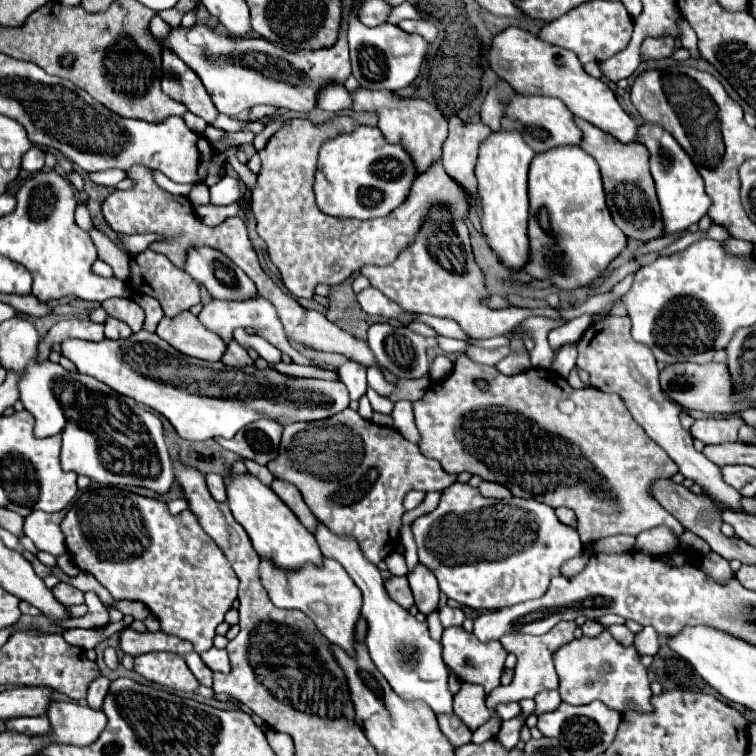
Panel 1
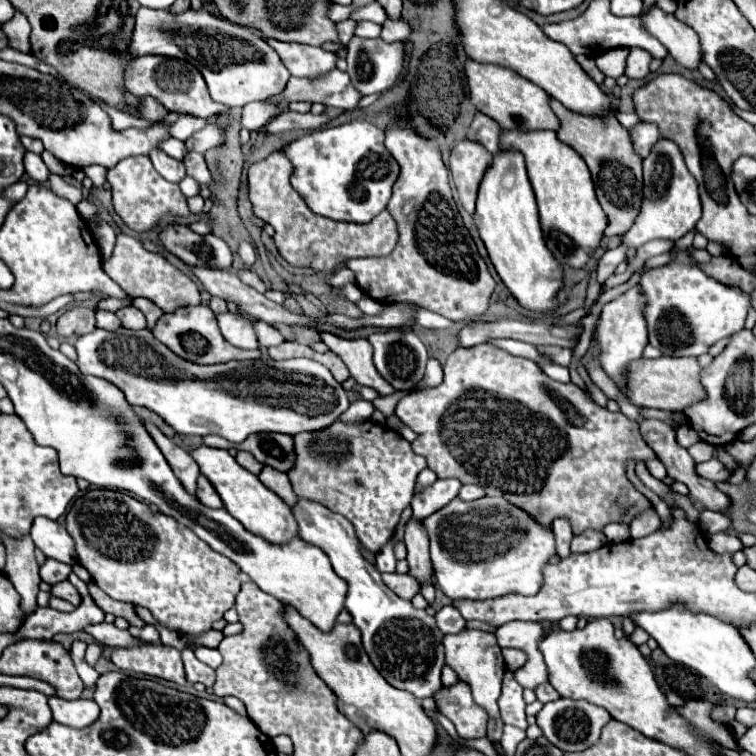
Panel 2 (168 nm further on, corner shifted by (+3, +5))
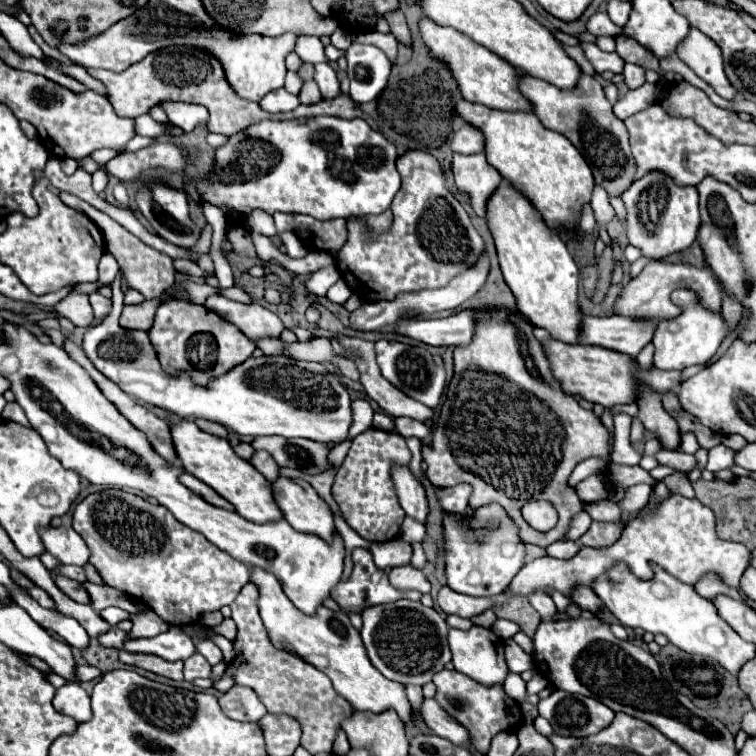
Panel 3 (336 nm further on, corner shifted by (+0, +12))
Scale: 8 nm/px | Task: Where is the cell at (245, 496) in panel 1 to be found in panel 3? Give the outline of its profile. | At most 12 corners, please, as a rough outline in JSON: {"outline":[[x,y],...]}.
{"outline":[[171,426],[185,472],[259,524],[283,518],[271,482],[225,438]]}

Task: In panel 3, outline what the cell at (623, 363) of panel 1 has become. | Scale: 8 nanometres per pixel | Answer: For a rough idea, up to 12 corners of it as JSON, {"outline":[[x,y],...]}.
{"outline":[[649,262],[615,300],[617,316],[678,316],[669,294],[693,288],[707,308],[721,292],[707,268]]}

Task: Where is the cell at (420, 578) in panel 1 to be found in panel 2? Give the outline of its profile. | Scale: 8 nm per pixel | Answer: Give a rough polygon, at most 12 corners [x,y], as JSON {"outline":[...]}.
{"outline":[[408,519],[404,543],[410,575],[432,581],[428,533],[422,519]]}

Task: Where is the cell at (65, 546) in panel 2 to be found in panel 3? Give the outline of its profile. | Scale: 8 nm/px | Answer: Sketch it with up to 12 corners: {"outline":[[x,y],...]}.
{"outline":[[71,524],[39,528],[59,562],[85,566],[89,548]]}

